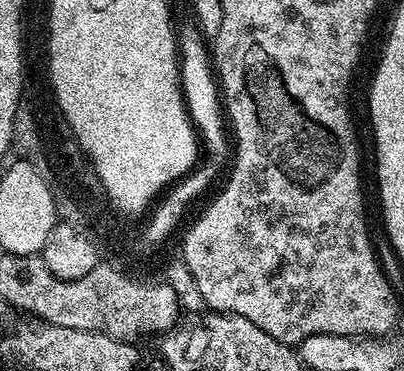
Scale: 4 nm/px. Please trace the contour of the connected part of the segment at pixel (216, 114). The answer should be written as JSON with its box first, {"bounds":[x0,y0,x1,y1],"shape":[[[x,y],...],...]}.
{"bounds":[147,21,230,239],"shape":[[[189,21],[189,23],[179,24],[176,45],[184,51],[186,61],[185,78],[188,78],[188,92],[184,94],[185,106],[189,117],[191,115],[202,135],[200,139],[203,150],[204,147],[206,149],[206,156],[203,154],[196,167],[183,178],[171,184],[151,208],[147,220],[150,222],[150,231],[156,231],[156,239],[162,239],[164,235],[172,237],[173,233],[177,232],[176,229],[192,199],[200,196],[209,187],[210,183],[219,175],[222,167],[227,166],[230,159],[230,139],[229,136],[228,139],[226,137],[227,130],[222,110],[222,99],[205,36],[195,22]]]}

